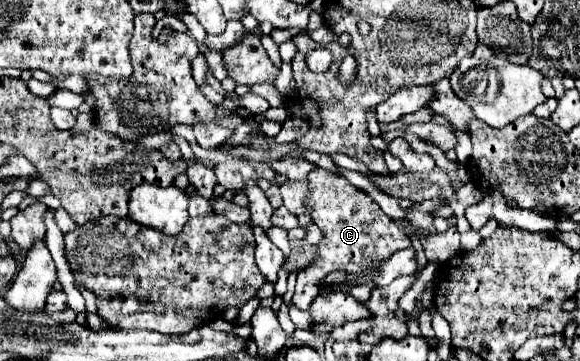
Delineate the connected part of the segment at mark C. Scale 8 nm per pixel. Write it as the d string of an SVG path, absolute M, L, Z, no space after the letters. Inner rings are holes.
M317 168L317 172L309 176L305 208L309 210L313 224L321 228L323 240L315 246L317 252L313 254L311 262L297 274L293 304L301 310L307 310L307 306L319 294L319 282L331 272L343 270L347 276L359 278L361 274L367 274L375 264L389 260L393 252L411 244L409 236L379 208L371 196L367 196L367 192L355 188L345 178L329 170Z

